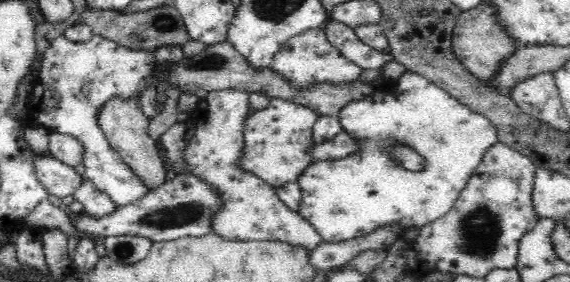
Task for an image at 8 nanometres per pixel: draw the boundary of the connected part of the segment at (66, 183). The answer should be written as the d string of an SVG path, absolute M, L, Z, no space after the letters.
M36 155L34 158L35 171L41 185L57 197L74 195L76 189L87 180L84 174L71 165L67 165L57 158L46 155Z

